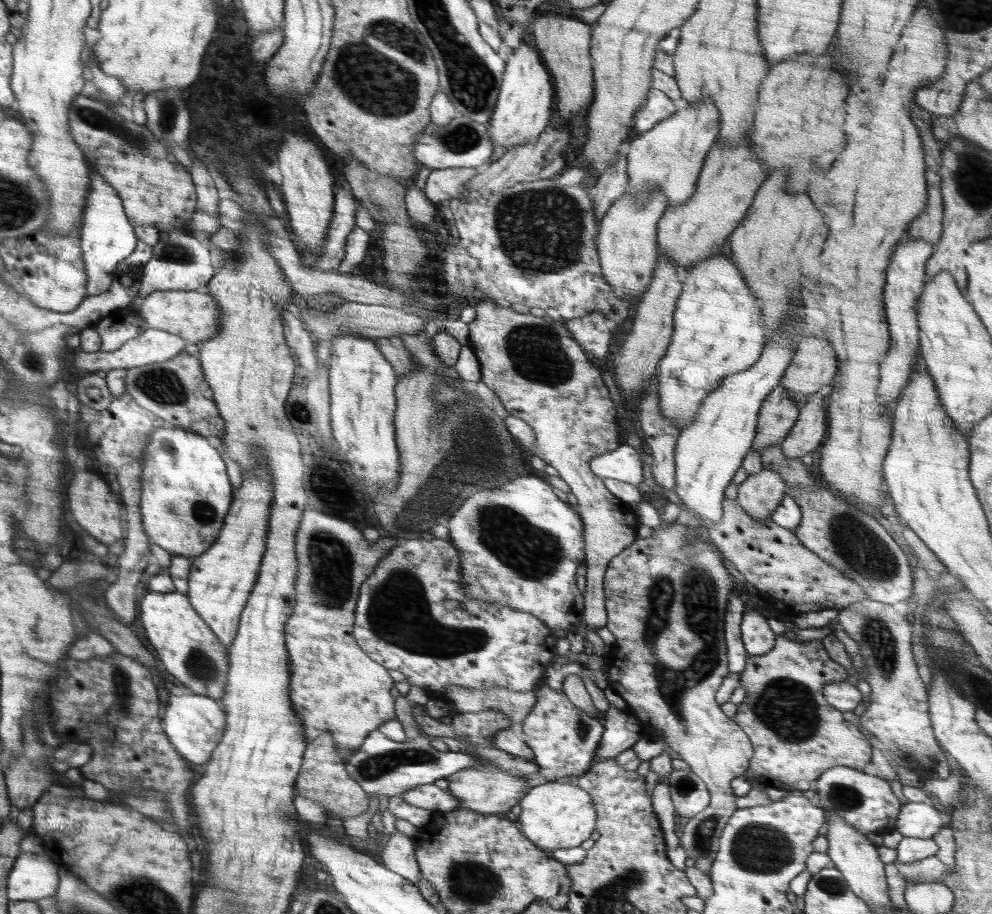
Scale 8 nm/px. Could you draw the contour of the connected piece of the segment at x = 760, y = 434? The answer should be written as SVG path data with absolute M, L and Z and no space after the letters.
M774 387L759 411L756 438L751 448L761 453L768 445L780 444L799 418L799 408L788 389Z

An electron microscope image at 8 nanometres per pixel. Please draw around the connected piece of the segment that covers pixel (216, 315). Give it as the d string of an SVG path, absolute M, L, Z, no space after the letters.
M157 290L141 303L140 315L151 329L176 334L192 344L200 344L215 336L220 326L220 311L211 295L204 290Z

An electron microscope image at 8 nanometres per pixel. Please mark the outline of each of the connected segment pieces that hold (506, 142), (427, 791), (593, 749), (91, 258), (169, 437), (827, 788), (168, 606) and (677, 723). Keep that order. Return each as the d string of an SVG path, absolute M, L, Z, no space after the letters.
M521 40L516 49L508 50L511 50L511 54L506 58L505 70L494 106L495 110L492 112L490 122L488 122L488 135L490 135L494 146L505 146L510 151L512 147L522 145L522 143L530 141L532 137L538 137L549 125L550 116L552 116L552 110L554 110L554 83L552 83L552 76L548 68L540 58L540 53L536 51L534 46L530 46L528 42Z
M434 784L418 786L416 789L406 792L402 797L408 804L433 812L450 813L459 809L458 806L460 806L458 798L455 798L447 790L441 790Z
M544 682L534 691L536 704L524 717L518 732L533 752L532 762L539 768L537 774L546 781L563 781L568 777L583 776L589 772L597 754L597 746L604 734L602 718L576 707L563 690L552 689Z
M92 170L92 185L85 208L85 221L82 222L80 228L81 250L84 252L89 297L108 293L116 280L118 266L133 253L138 242L134 226L129 221L121 197L114 187L106 182L106 178L98 174L98 170Z
M168 425L150 435L142 471L142 518L150 540L170 554L190 559L202 555L218 539L233 501L220 453L201 434Z
M848 766L830 768L816 780L816 795L827 820L833 815L838 816L846 825L862 834L878 830L892 832L897 827L902 804L894 796L890 783L877 776L870 776Z
M178 591L152 592L142 598L140 620L150 644L170 674L174 674L192 693L220 700L226 687L230 662L226 648L198 616L188 597Z
M679 517L679 519L676 519L670 525L654 527L651 536L645 539L637 538L631 546L628 546L618 557L614 557L610 561L605 572L603 584L605 607L607 610L605 627L614 635L615 646L609 653L604 654L604 667L606 669L605 675L607 676L609 686L615 690L618 698L622 698L626 702L629 713L634 717L638 717L640 724L642 724L644 734L654 740L663 740L666 747L677 752L680 755L680 759L690 766L691 772L696 774L705 783L710 794L708 809L690 818L686 826L680 828L684 832L682 837L680 837L680 849L685 850L685 854L694 860L694 867L708 873L710 872L712 863L714 863L714 857L718 853L723 829L728 823L730 816L734 813L734 810L737 810L735 805L736 797L734 797L733 791L731 790L730 782L738 776L746 775L746 770L749 768L749 761L753 756L753 745L740 726L722 712L720 705L715 699L718 687L722 684L724 677L729 674L727 646L725 642L725 614L730 594L737 593L737 581L728 573L728 569L724 567L724 563L722 563L723 554L719 552L719 549L712 541L702 540L700 536L696 535L690 537L690 541L686 541L685 537L686 525L682 524L681 517Z

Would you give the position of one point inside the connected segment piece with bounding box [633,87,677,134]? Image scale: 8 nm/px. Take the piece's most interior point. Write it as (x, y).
(657, 106)

